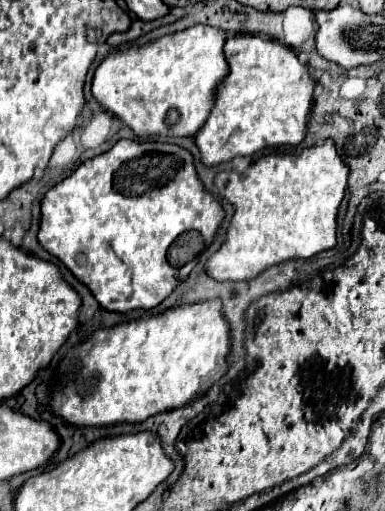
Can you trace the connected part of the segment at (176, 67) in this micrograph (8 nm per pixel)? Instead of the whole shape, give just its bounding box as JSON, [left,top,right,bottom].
[93,25,229,135]

